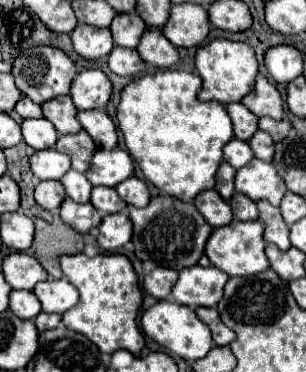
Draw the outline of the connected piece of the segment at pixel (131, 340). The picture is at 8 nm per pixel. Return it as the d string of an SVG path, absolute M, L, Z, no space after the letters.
M85 254L61 256L61 270L65 278L79 290L81 298L77 306L63 314L63 326L75 332L85 334L103 354L113 354L115 350L129 350L133 356L139 356L145 338L135 324L143 294L133 272L131 262L123 254L97 254L93 258Z

